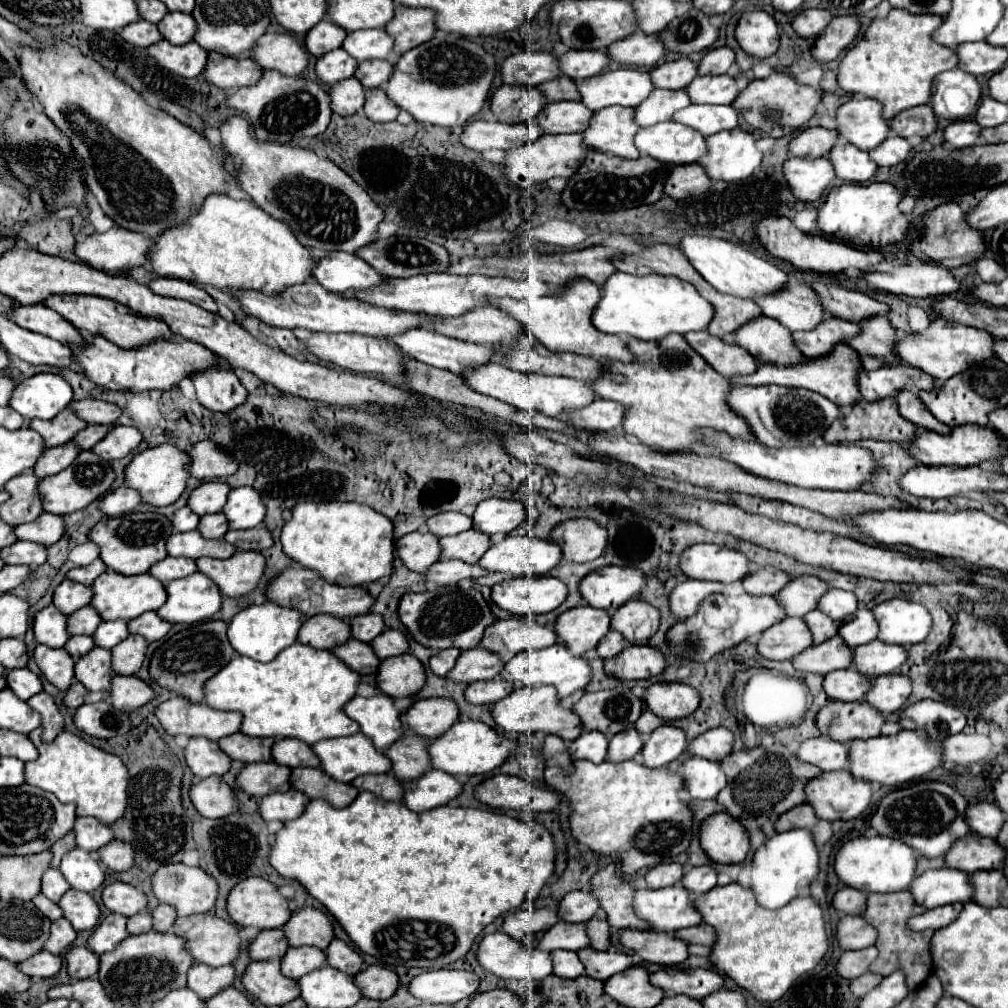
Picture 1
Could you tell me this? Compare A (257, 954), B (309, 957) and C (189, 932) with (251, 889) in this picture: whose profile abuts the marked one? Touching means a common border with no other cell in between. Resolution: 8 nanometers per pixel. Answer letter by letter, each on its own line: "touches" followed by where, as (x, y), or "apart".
A: touches (271, 928)
B: apart
C: touches (235, 923)

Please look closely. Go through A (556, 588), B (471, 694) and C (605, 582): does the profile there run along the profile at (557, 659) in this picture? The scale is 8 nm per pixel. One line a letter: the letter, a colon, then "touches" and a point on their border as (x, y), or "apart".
A: apart
B: touches (503, 680)
C: apart

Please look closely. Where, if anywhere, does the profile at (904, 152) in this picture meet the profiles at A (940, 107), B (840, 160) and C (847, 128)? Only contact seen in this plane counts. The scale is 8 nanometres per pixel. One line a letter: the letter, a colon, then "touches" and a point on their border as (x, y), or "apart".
A: apart
B: touches (873, 160)
C: touches (879, 143)

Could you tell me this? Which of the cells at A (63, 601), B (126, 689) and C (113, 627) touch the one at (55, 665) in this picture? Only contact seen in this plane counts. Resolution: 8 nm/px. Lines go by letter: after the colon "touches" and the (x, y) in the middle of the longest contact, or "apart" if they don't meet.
A: apart
B: apart
C: apart

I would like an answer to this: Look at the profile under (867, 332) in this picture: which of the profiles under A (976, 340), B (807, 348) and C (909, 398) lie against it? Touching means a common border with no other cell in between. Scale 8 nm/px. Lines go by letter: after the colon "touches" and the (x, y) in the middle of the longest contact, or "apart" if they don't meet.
A: touches (892, 349)
B: touches (856, 334)
C: apart

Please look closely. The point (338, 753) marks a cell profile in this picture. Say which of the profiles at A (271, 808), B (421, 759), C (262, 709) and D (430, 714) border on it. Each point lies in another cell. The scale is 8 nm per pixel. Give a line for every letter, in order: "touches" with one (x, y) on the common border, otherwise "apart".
A: apart
B: touches (389, 760)
C: touches (335, 737)
D: apart

